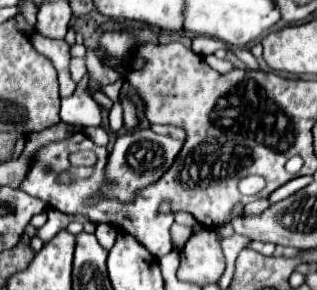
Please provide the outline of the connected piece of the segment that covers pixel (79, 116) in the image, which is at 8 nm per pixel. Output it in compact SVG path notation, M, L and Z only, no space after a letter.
M84 77L76 91L70 97L62 99L60 107L60 119L70 125L82 125L82 127L100 127L102 125L102 107L94 103L94 99L86 91L88 79Z

